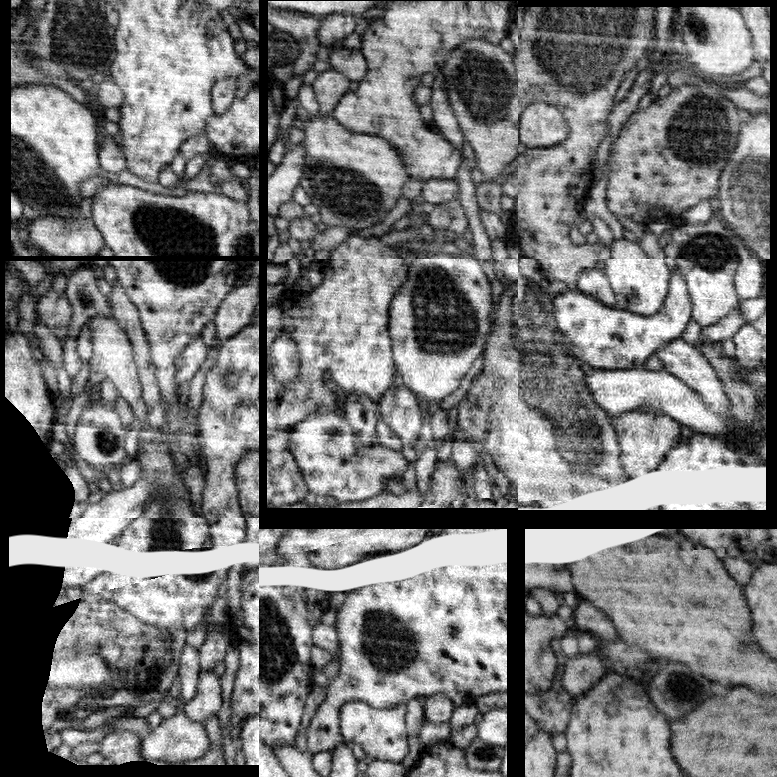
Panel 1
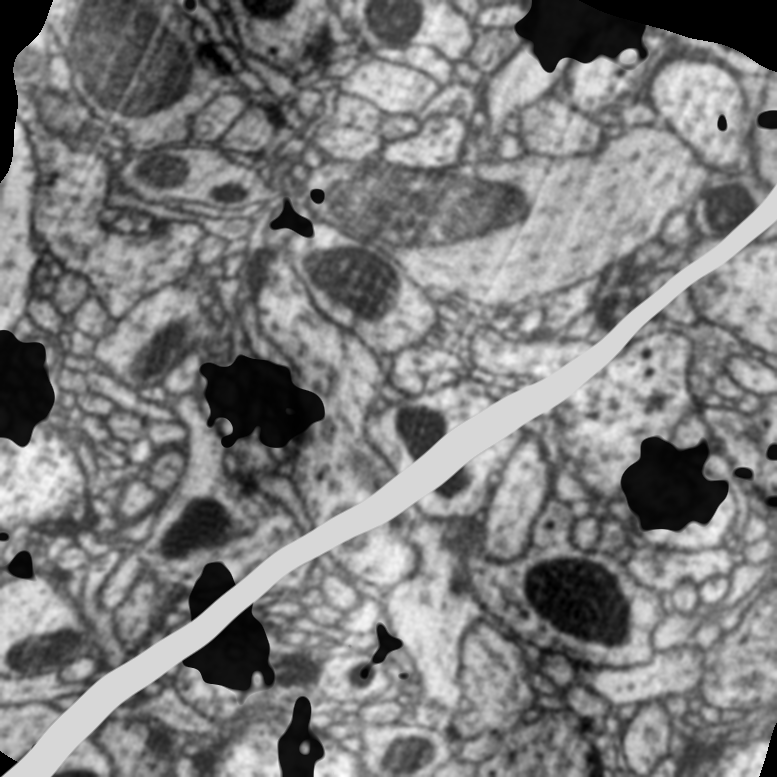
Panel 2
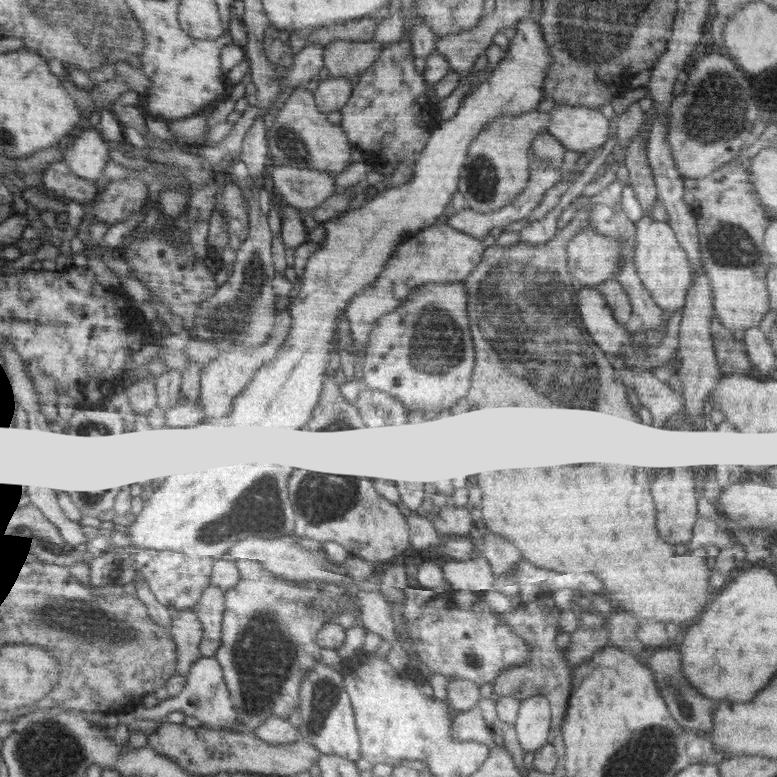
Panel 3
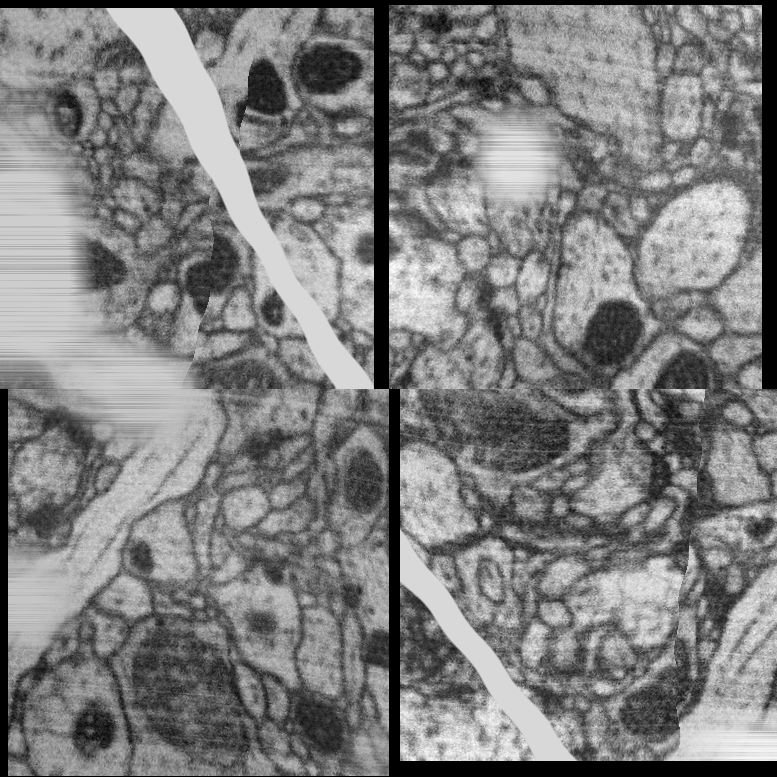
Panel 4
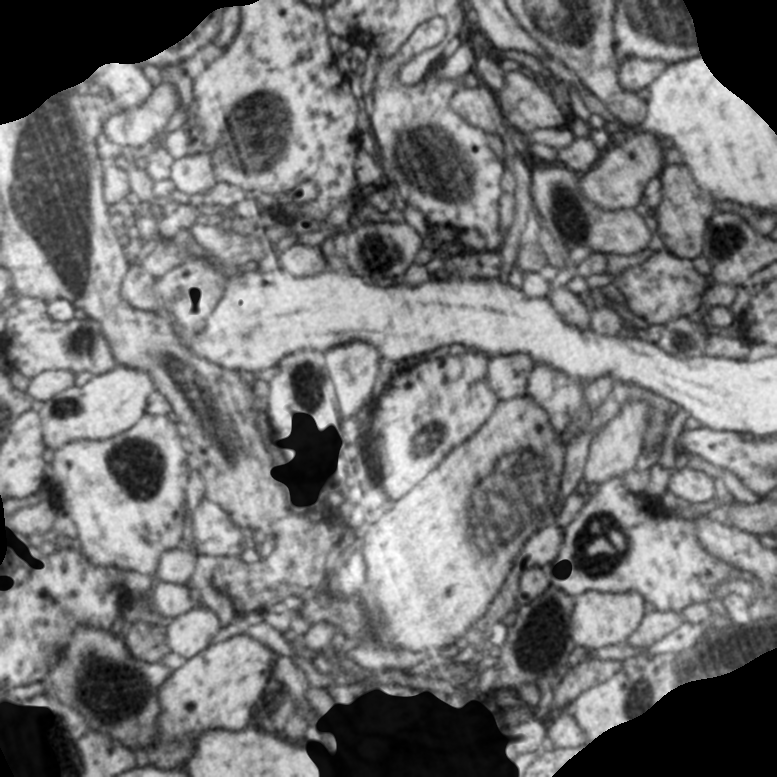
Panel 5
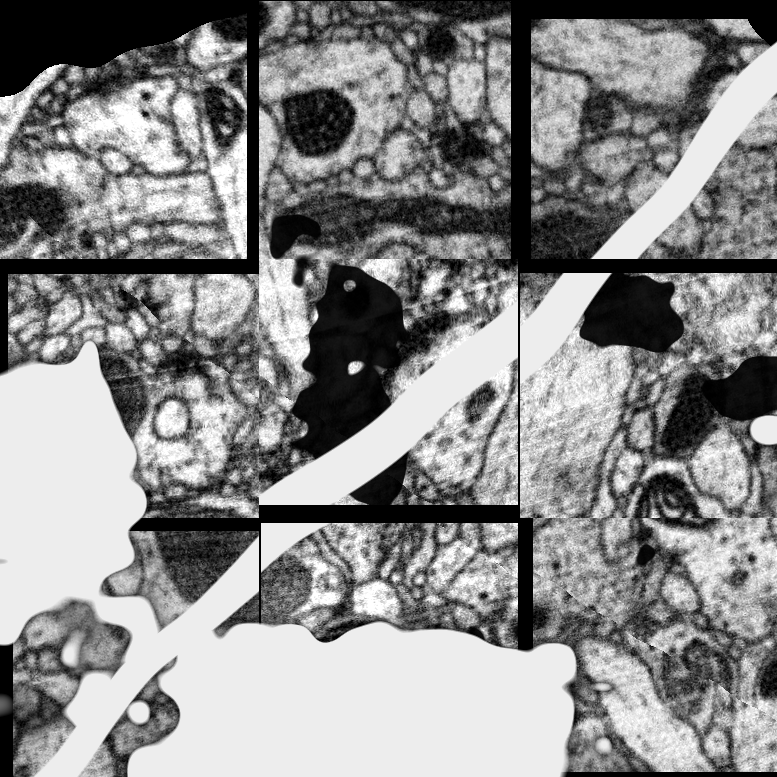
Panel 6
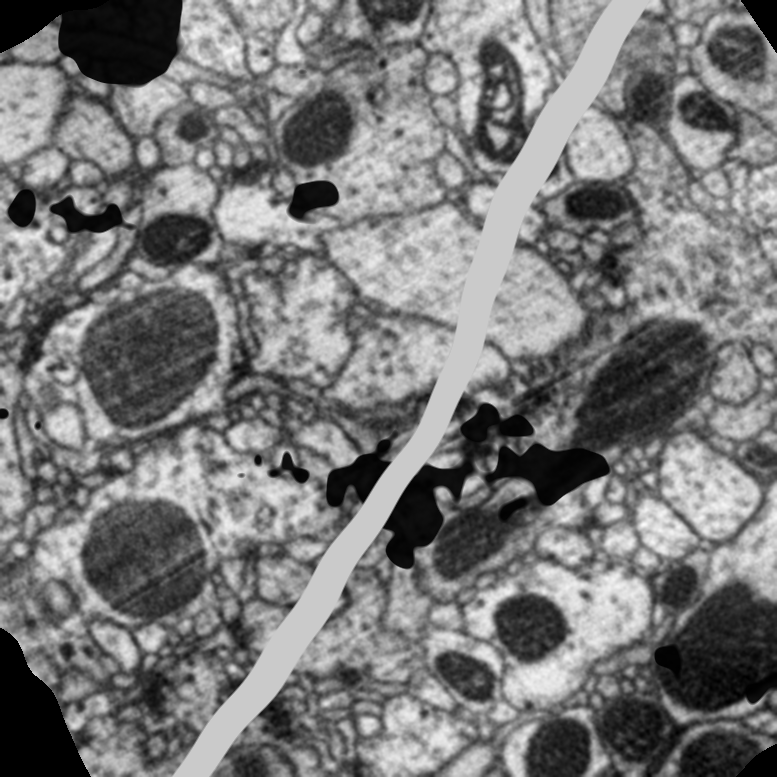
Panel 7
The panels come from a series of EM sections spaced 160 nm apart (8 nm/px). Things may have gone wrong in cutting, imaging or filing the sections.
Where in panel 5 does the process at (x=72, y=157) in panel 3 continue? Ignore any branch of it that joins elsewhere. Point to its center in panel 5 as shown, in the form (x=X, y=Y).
(x=376, y=3)

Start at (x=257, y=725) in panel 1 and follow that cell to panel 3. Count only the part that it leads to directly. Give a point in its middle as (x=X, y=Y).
(x=206, y=698)

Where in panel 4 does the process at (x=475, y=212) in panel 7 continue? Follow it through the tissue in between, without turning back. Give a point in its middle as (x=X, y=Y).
(x=252, y=692)

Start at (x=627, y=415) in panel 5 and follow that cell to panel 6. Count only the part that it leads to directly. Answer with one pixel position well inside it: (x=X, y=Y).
(x=617, y=525)

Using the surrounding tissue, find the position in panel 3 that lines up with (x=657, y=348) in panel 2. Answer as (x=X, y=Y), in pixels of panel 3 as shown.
(x=529, y=650)

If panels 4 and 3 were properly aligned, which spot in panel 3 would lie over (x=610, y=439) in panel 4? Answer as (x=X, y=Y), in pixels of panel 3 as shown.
(x=190, y=48)

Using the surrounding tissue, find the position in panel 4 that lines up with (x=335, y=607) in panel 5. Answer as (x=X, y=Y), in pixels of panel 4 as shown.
(x=570, y=119)

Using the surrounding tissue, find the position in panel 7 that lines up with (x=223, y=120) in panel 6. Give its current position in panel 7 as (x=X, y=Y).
(x=475, y=686)

